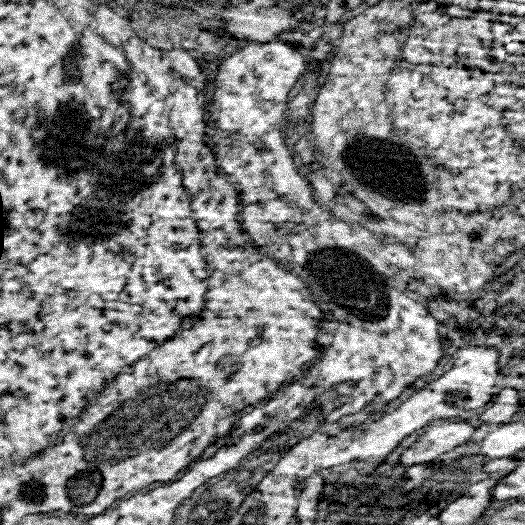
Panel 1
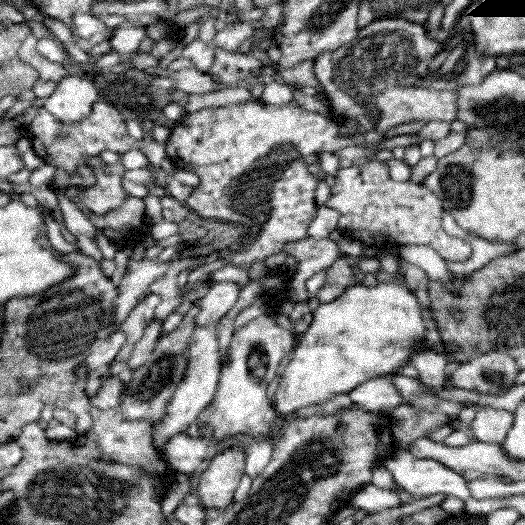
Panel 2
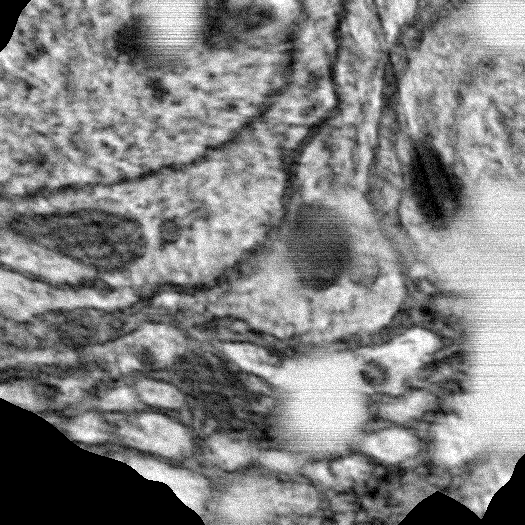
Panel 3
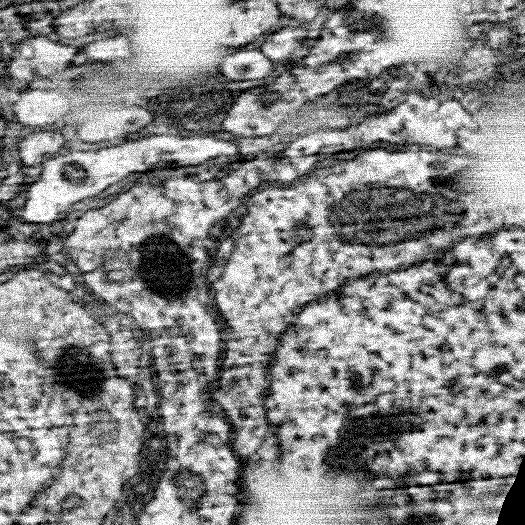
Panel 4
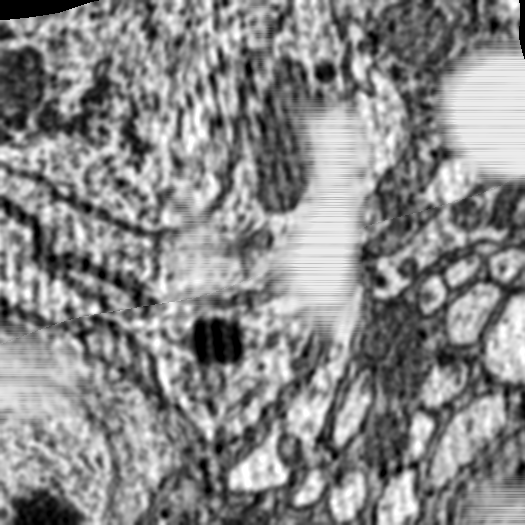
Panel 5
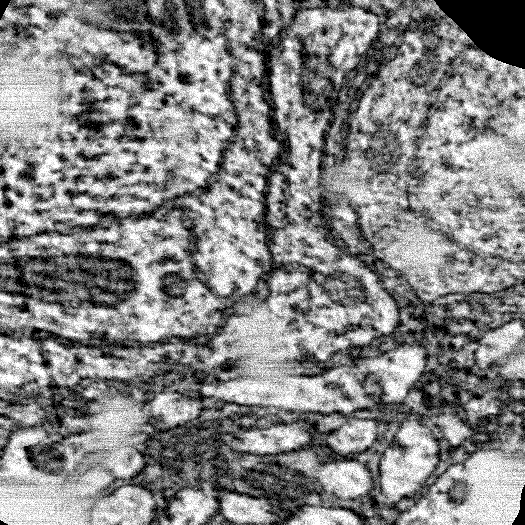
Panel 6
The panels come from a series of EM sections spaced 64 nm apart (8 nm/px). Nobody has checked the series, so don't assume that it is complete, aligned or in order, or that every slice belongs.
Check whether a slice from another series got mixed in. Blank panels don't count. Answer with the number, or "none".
2

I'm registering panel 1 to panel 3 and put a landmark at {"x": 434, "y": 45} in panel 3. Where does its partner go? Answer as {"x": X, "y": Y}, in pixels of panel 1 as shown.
{"x": 339, "y": 69}

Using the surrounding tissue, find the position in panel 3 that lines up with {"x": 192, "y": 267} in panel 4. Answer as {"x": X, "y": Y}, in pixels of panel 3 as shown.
{"x": 292, "y": 235}

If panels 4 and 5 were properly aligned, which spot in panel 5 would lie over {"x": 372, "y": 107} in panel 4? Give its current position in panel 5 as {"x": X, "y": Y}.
{"x": 386, "y": 190}

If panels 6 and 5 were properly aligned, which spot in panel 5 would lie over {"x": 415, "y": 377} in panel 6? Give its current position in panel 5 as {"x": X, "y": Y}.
{"x": 257, "y": 486}

